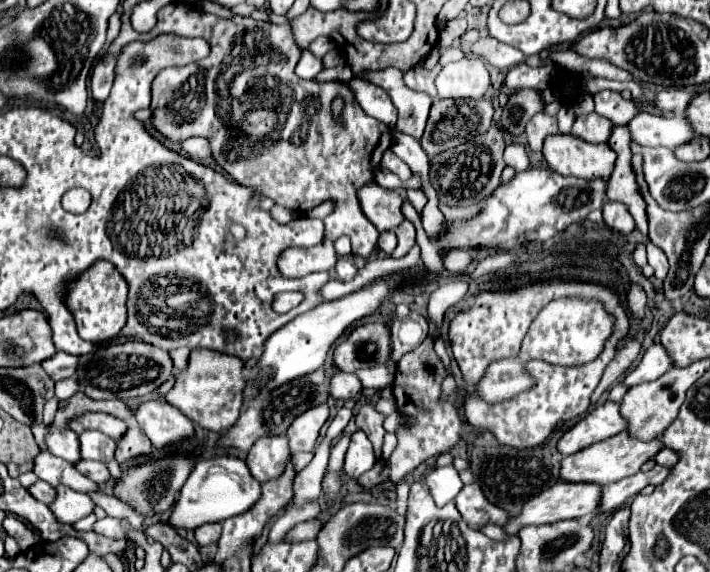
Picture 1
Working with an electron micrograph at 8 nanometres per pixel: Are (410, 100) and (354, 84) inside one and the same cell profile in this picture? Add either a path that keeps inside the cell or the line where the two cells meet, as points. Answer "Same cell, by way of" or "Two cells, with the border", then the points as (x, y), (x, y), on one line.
Two cells, with the border (359, 77), (369, 83), (382, 87), (387, 92), (391, 103), (393, 103), (396, 112), (398, 112), (394, 129)

